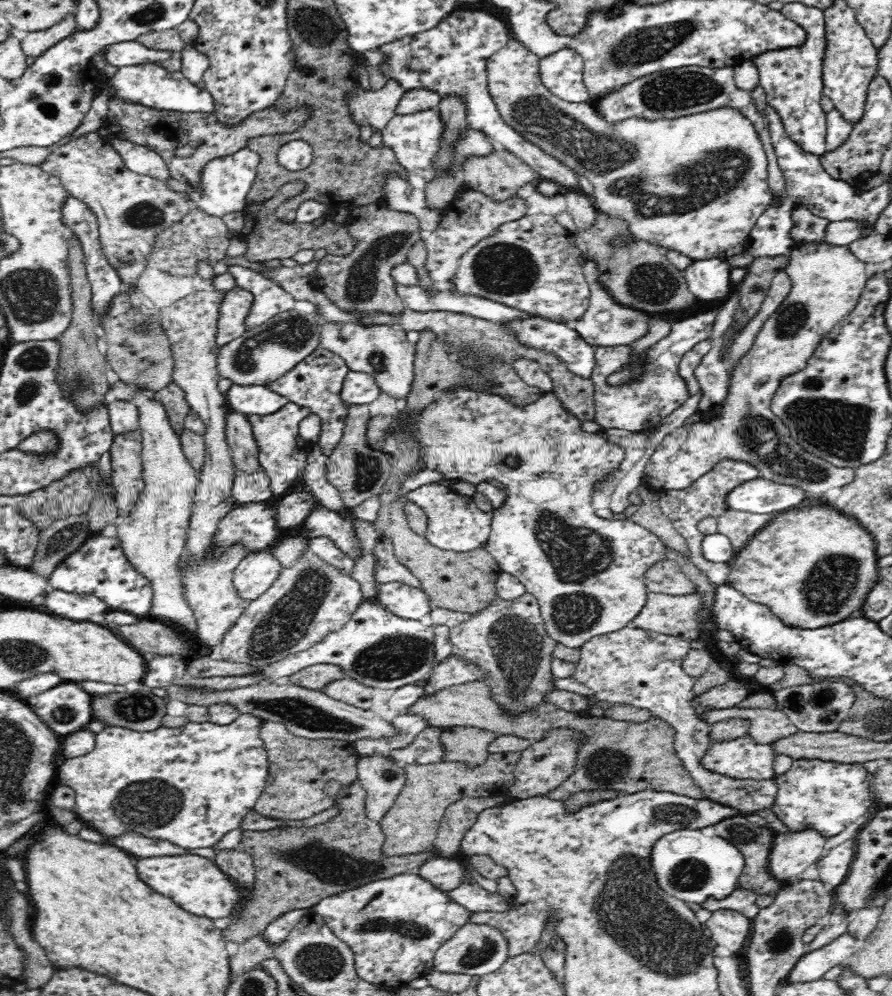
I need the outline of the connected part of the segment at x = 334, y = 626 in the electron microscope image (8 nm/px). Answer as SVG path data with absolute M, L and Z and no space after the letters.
M308 549L296 565L280 570L280 576L276 578L275 584L270 586L264 594L258 596L256 600L249 601L246 610L226 631L224 638L212 647L209 656L214 660L242 662L258 668L269 666L273 664L272 662L284 660L291 654L308 650L310 646L320 642L332 631L340 630L352 618L352 614L360 606L362 600L361 586L357 580L344 575L340 569L324 562Z

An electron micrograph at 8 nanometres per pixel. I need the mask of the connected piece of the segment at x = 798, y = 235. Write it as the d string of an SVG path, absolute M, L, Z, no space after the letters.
M794 204L790 237L800 247L805 243L824 243L829 220L812 214L803 204Z

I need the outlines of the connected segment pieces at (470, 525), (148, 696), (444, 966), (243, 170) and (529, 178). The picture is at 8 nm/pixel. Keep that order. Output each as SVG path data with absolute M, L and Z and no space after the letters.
M439 483L426 484L409 491L405 501L410 501L420 506L428 517L427 535L430 544L444 550L471 551L478 547L486 547L486 542L492 530L493 512L484 512L476 507L474 499L456 493Z
M120 690L91 697L92 718L132 732L156 730L166 715L166 701L148 690Z
M468 923L436 951L433 970L469 974L471 977L484 976L498 970L506 962L508 951L508 941L502 937L500 931L490 925Z
M246 146L234 154L222 158L214 158L208 164L205 164L204 170L200 174L201 184L196 187L172 178L166 184L172 191L180 194L186 193L189 202L196 209L202 209L206 215L221 218L229 212L244 211L244 208L248 205L247 196L255 182L259 160L259 154L256 154L256 151L250 150Z
M497 147L494 152L490 152L488 156L482 156L482 158L470 156L462 164L460 170L464 174L466 187L485 194L494 202L504 202L504 199L508 200L510 196L515 196L518 189L526 184L537 186L544 180L529 164L501 147Z

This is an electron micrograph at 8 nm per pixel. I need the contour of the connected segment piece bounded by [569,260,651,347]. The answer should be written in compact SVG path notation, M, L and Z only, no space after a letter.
M586 260L582 267L582 273L588 283L588 289L590 289L590 300L584 316L580 320L572 321L569 326L584 337L586 342L593 347L628 346L628 344L636 342L640 336L648 334L651 320L648 319L647 313L616 302L599 281L600 274L595 261Z

